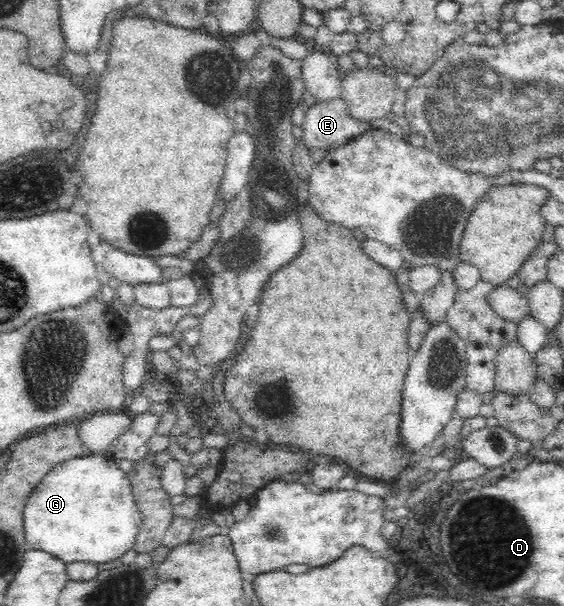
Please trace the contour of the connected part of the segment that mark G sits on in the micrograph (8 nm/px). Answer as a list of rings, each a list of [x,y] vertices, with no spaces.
[[[90,454],[60,462],[46,472],[25,504],[23,522],[29,548],[48,552],[66,564],[88,561],[99,565],[116,560],[133,548],[142,515],[132,495],[132,484],[118,462],[106,454]]]

